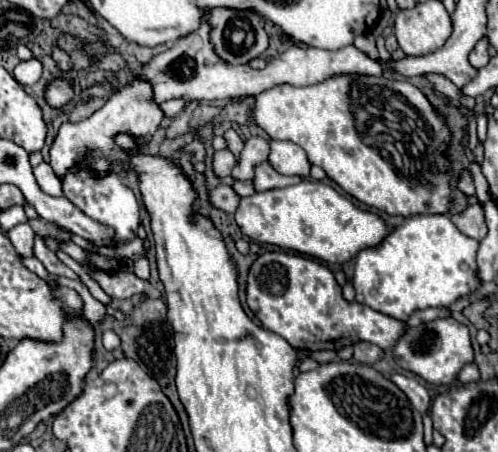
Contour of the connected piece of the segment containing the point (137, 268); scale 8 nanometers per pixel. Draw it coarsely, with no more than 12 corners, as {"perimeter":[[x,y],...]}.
{"perimeter":[[142,256],[134,260],[134,274],[148,280],[150,264]]}

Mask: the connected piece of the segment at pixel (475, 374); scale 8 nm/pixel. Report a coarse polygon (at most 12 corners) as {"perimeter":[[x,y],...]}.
{"perimeter":[[468,362],[460,374],[458,382],[476,382],[480,378],[478,366]]}

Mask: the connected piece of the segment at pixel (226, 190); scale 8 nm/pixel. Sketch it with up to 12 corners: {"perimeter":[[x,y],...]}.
{"perimeter":[[228,184],[210,192],[214,206],[236,212],[240,196]]}

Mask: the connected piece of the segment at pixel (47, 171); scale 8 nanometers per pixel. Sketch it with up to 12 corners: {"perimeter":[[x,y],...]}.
{"perimeter":[[48,162],[34,168],[36,182],[50,196],[62,196],[62,182]]}

